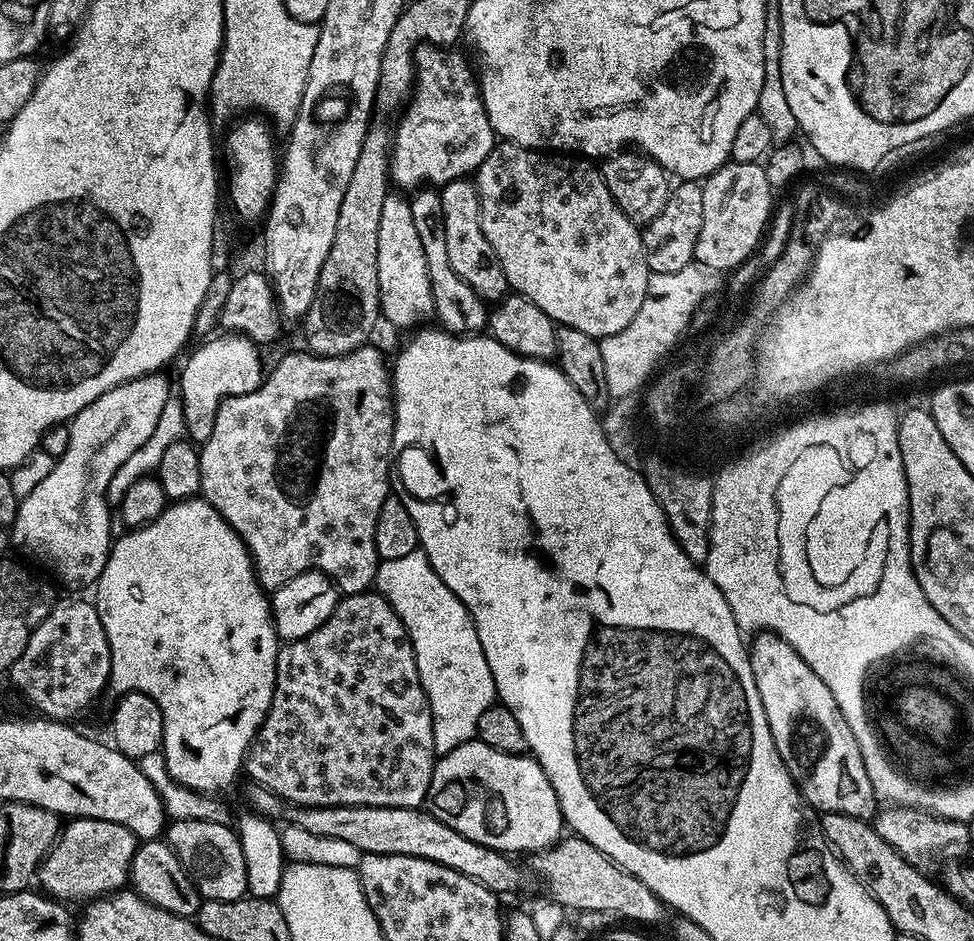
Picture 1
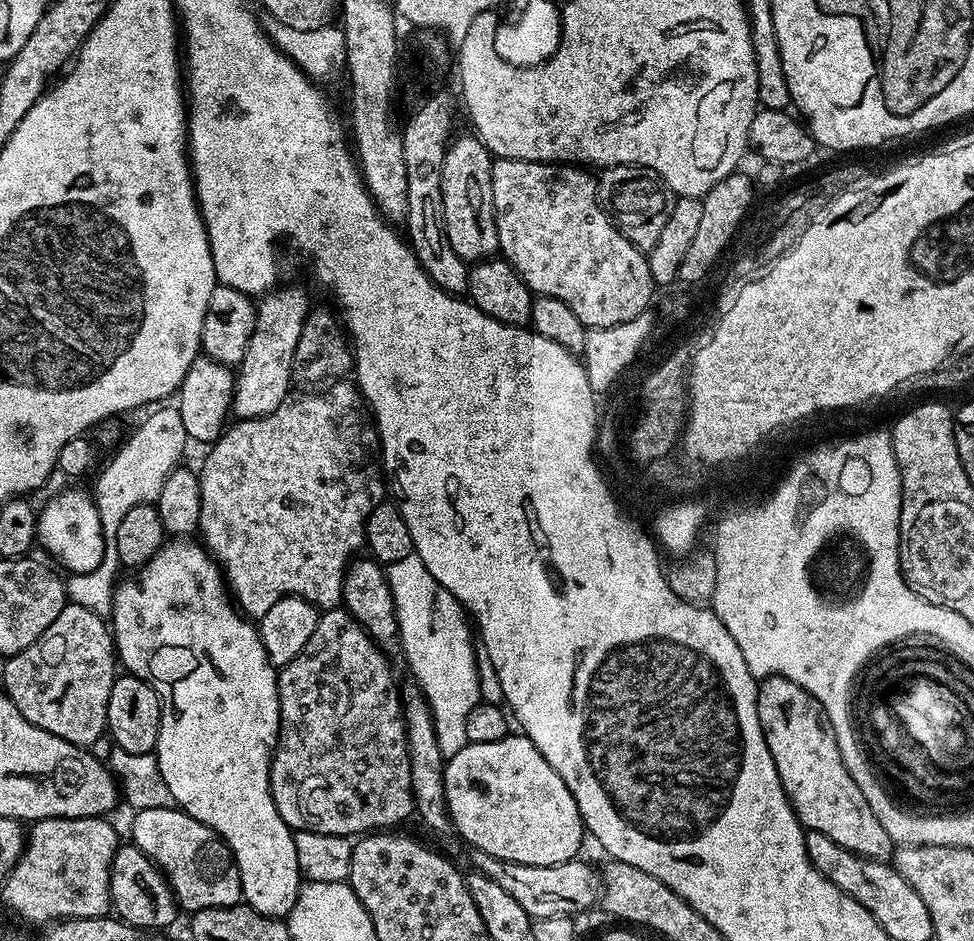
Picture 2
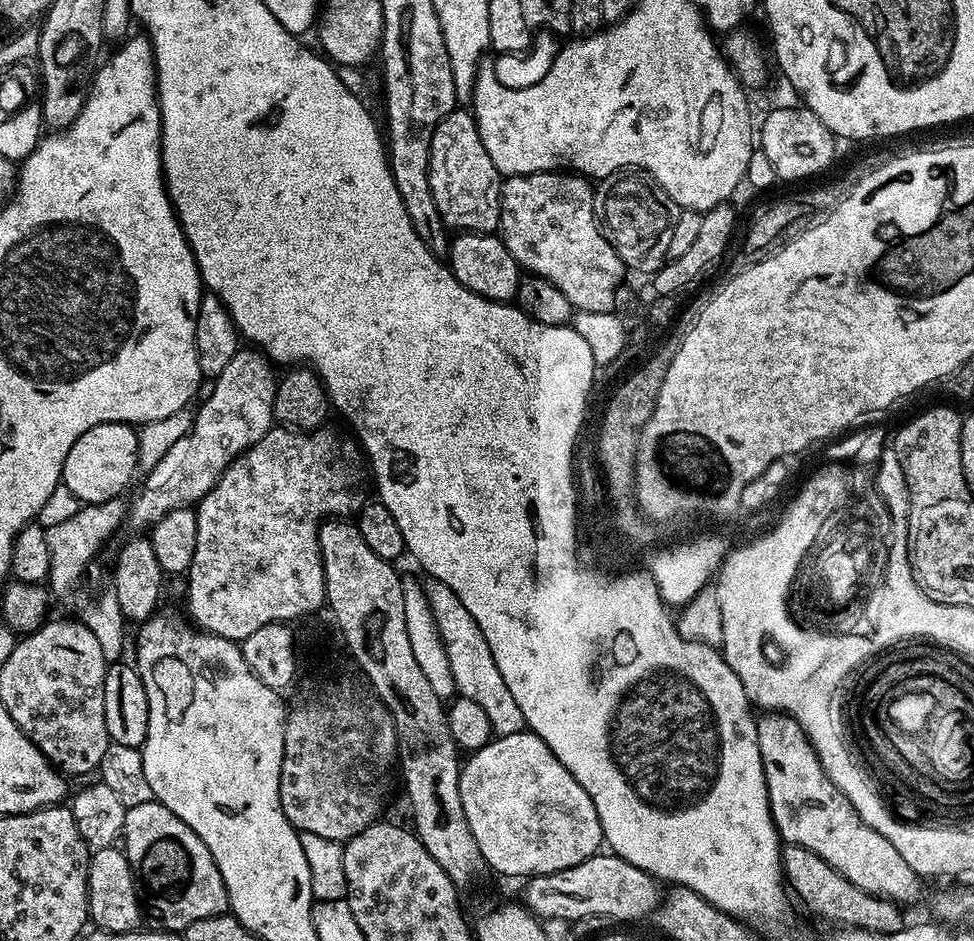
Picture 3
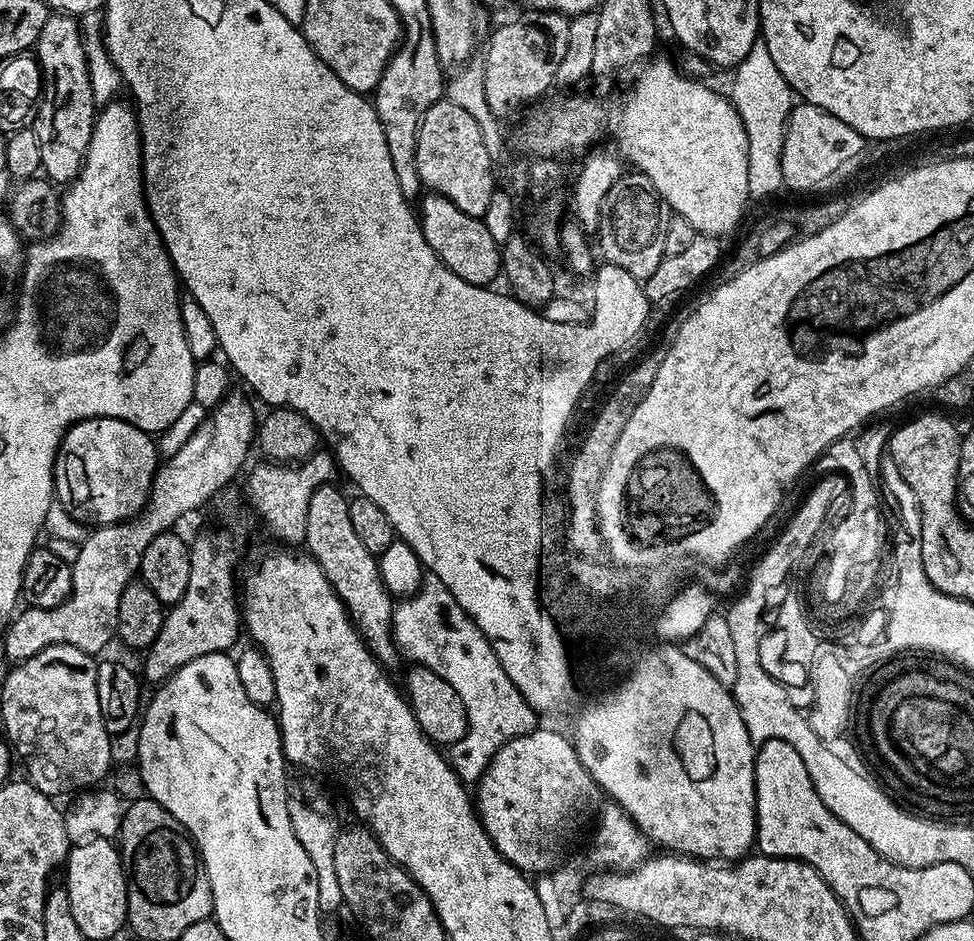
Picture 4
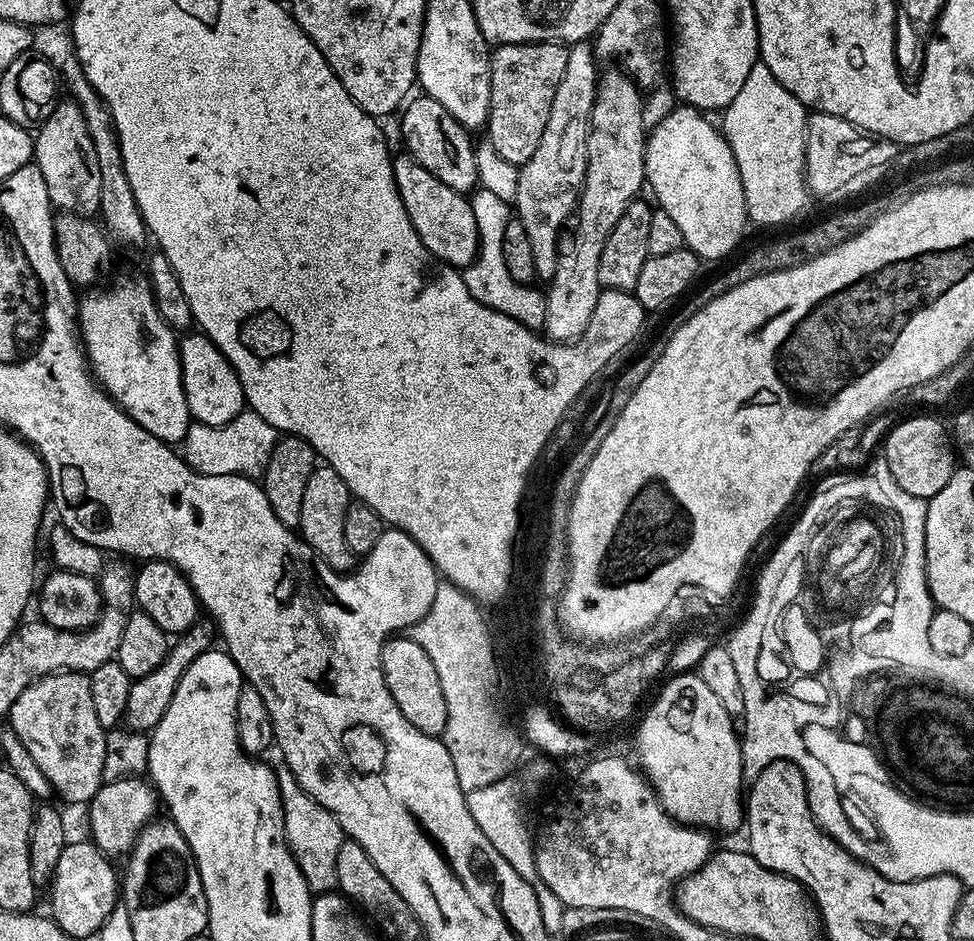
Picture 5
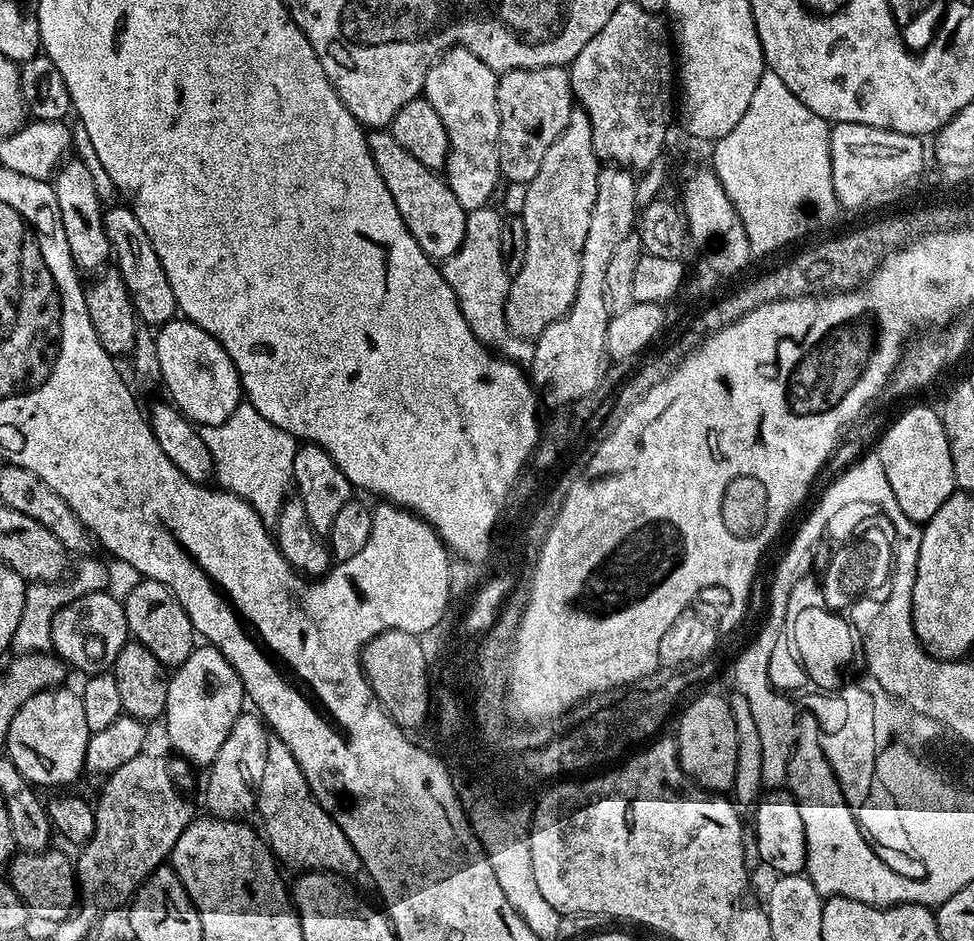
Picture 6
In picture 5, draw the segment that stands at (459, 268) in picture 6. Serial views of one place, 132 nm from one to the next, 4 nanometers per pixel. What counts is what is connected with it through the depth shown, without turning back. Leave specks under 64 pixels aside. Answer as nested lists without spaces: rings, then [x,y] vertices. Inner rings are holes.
[[[480,188],[478,194],[471,197],[474,210],[474,222],[478,222],[480,245],[474,262],[463,269],[462,275],[466,282],[466,290],[478,298],[484,306],[490,306],[527,328],[543,329],[546,322],[546,295],[536,286],[519,284],[510,278],[506,270],[506,262],[502,258],[502,238],[506,235],[506,226],[514,218],[514,208],[509,201],[497,198],[491,190]]]

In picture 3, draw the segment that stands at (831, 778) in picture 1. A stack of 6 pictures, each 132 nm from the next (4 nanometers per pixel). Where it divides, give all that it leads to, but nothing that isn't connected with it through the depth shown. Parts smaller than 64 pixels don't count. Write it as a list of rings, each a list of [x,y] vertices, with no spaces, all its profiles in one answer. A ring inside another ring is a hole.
[[[764,714],[759,717],[762,766],[768,774],[768,801],[774,814],[776,831],[784,844],[801,844],[806,850],[820,848],[818,858],[839,868],[862,890],[875,892],[893,902],[916,900],[920,896],[921,877],[902,862],[902,854],[888,844],[878,830],[865,826],[848,807],[848,800],[826,779],[816,763],[808,734],[787,714]]]

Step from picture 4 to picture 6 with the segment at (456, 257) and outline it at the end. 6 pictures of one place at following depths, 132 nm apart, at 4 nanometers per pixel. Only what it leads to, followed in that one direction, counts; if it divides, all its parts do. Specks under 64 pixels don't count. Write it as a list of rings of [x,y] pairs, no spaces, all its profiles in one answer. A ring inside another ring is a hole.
[[[369,131],[368,145],[374,158],[374,166],[378,166],[378,174],[382,174],[382,182],[386,182],[386,190],[390,190],[394,206],[398,206],[398,214],[402,214],[402,222],[406,222],[406,230],[414,234],[414,242],[422,246],[431,260],[448,260],[466,238],[468,212],[462,202],[454,198],[454,190],[450,190],[447,179],[439,171],[422,166],[422,162],[418,162],[414,154],[402,150],[391,131]]]

